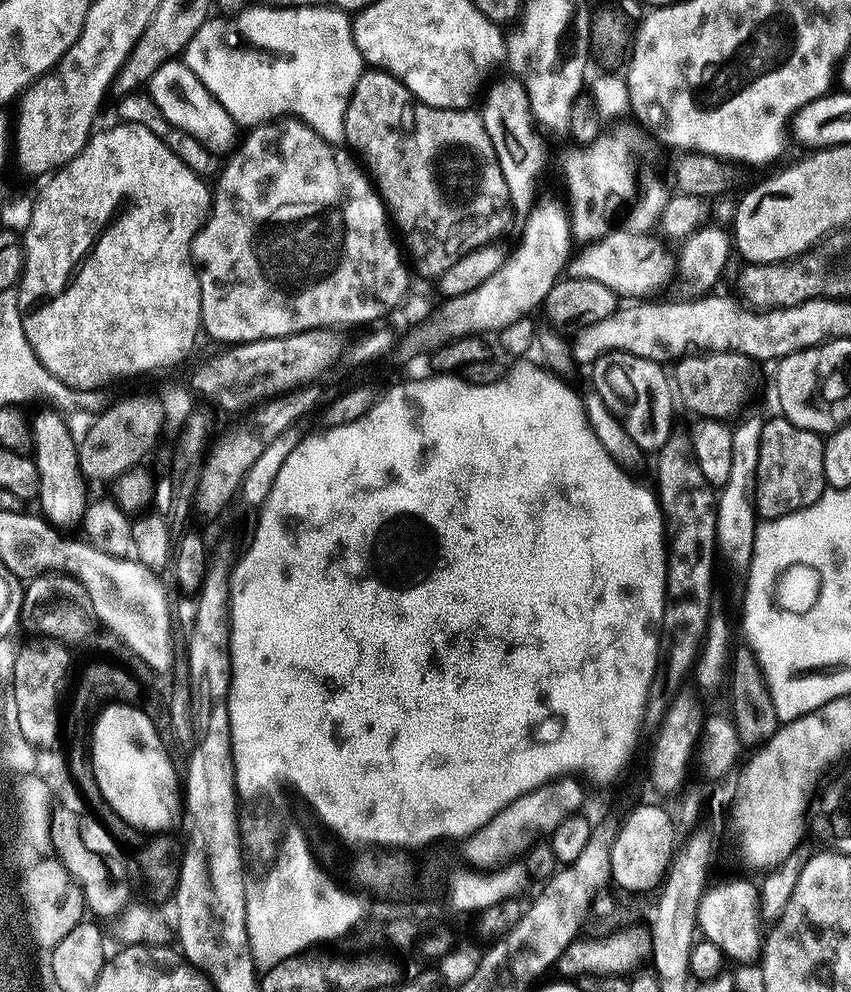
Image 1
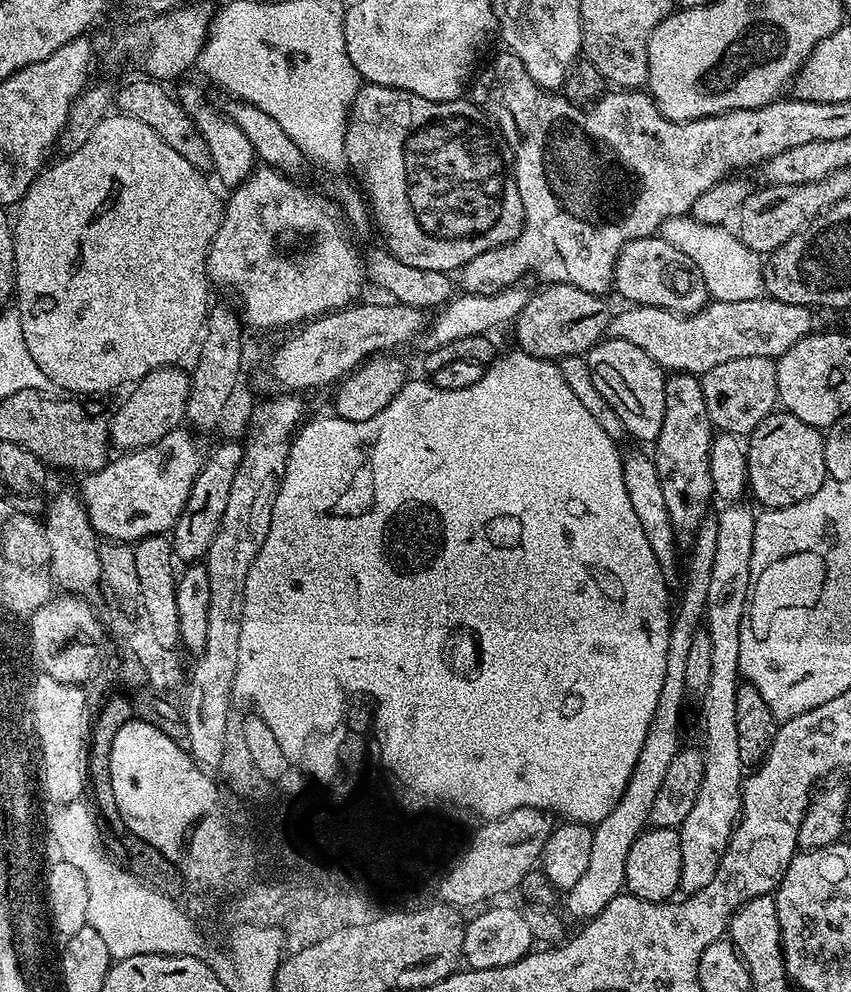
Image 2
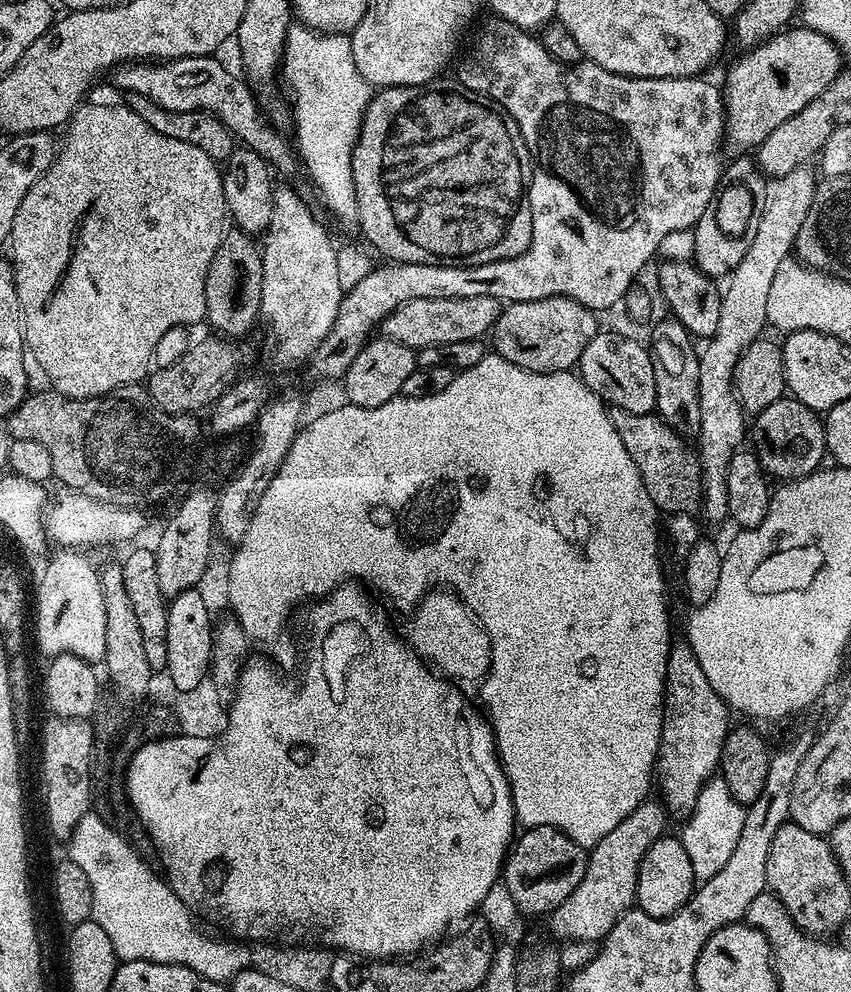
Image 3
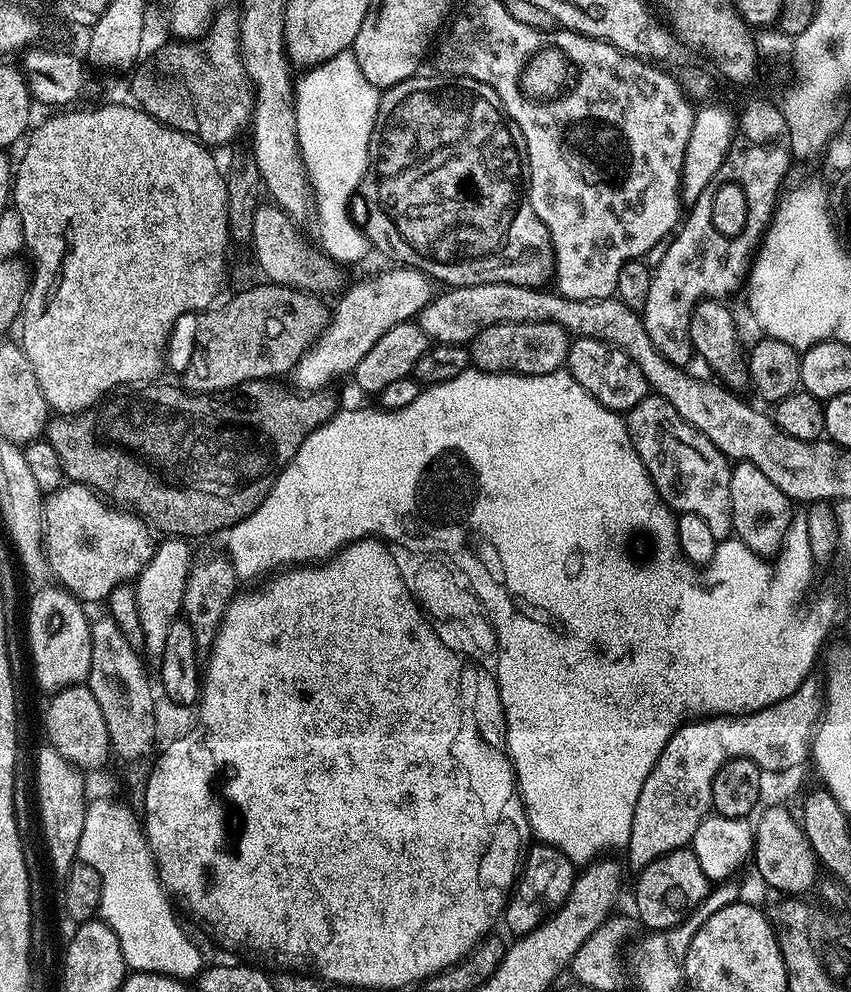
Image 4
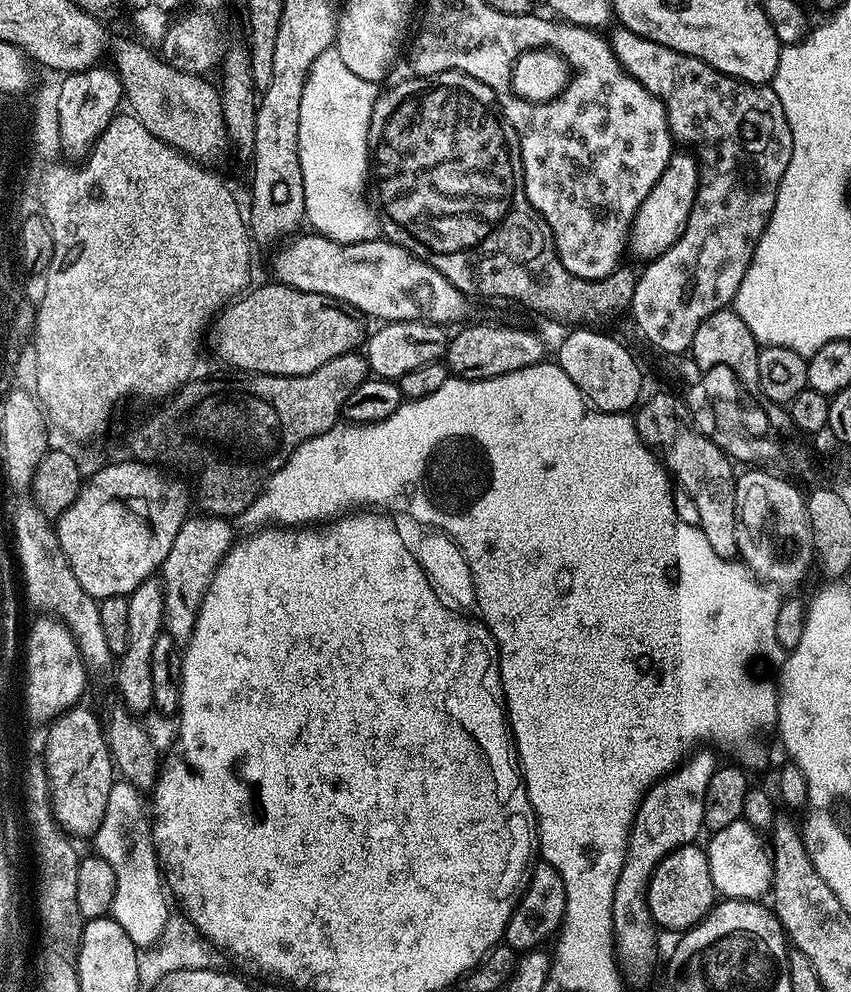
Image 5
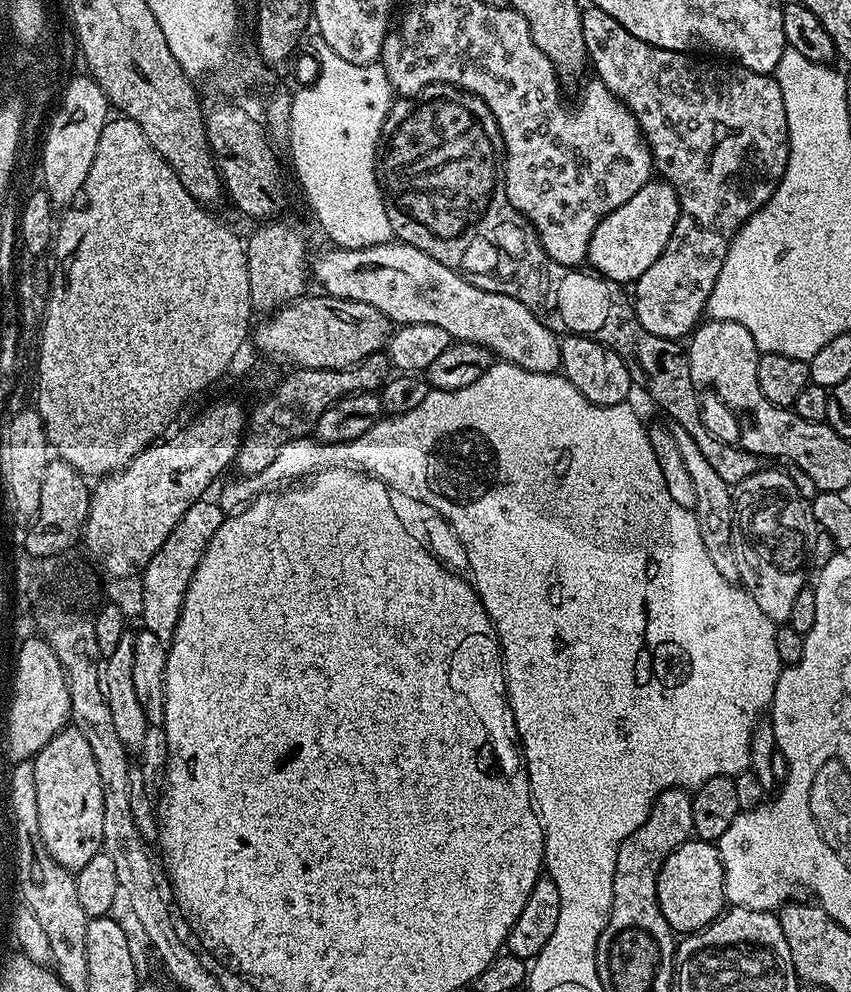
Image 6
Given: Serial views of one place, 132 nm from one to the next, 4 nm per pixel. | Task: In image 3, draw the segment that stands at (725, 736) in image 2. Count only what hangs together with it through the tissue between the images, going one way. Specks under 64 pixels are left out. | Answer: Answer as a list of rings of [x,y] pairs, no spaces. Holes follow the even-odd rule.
[[[713,778],[704,785],[691,816],[683,821],[682,833],[686,854],[690,854],[690,866],[694,866],[697,881],[714,878],[714,874],[718,874],[718,870],[726,866],[730,854],[734,854],[734,846],[738,846],[738,838],[742,838],[745,811],[745,805],[728,795],[724,779]]]

